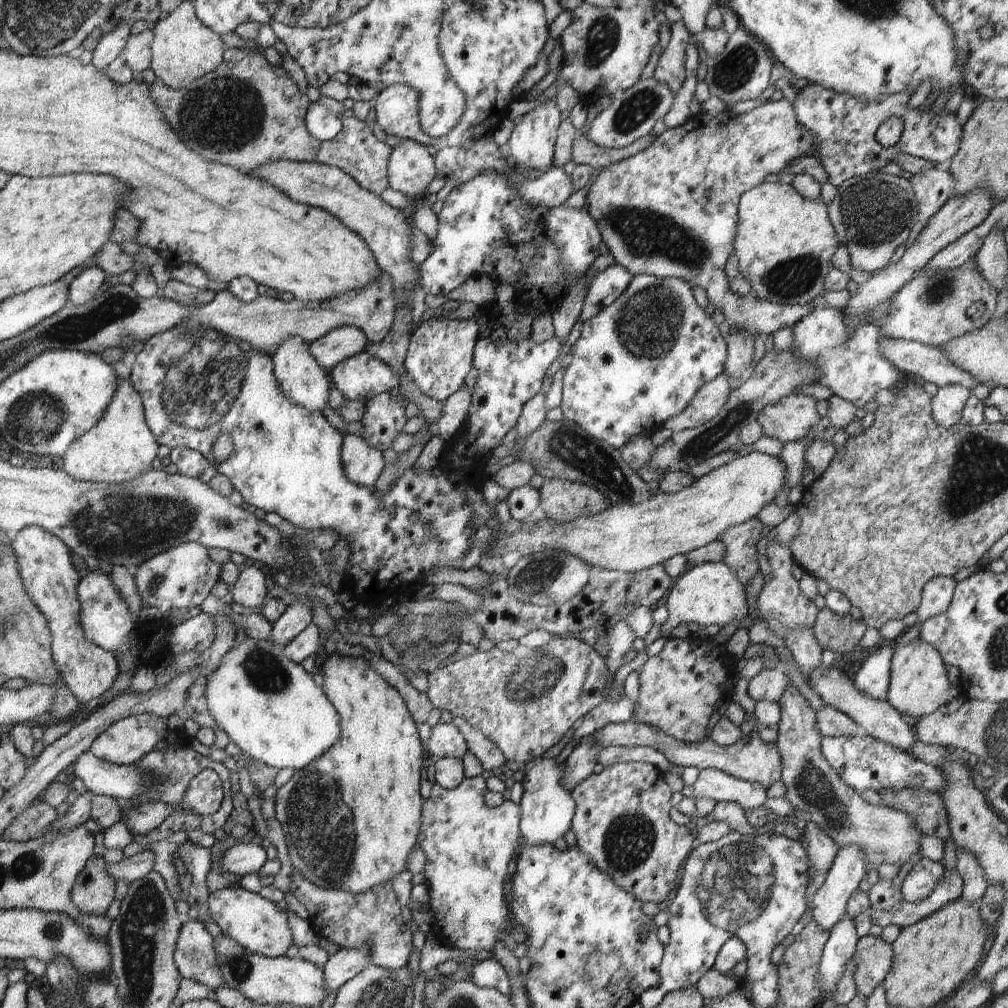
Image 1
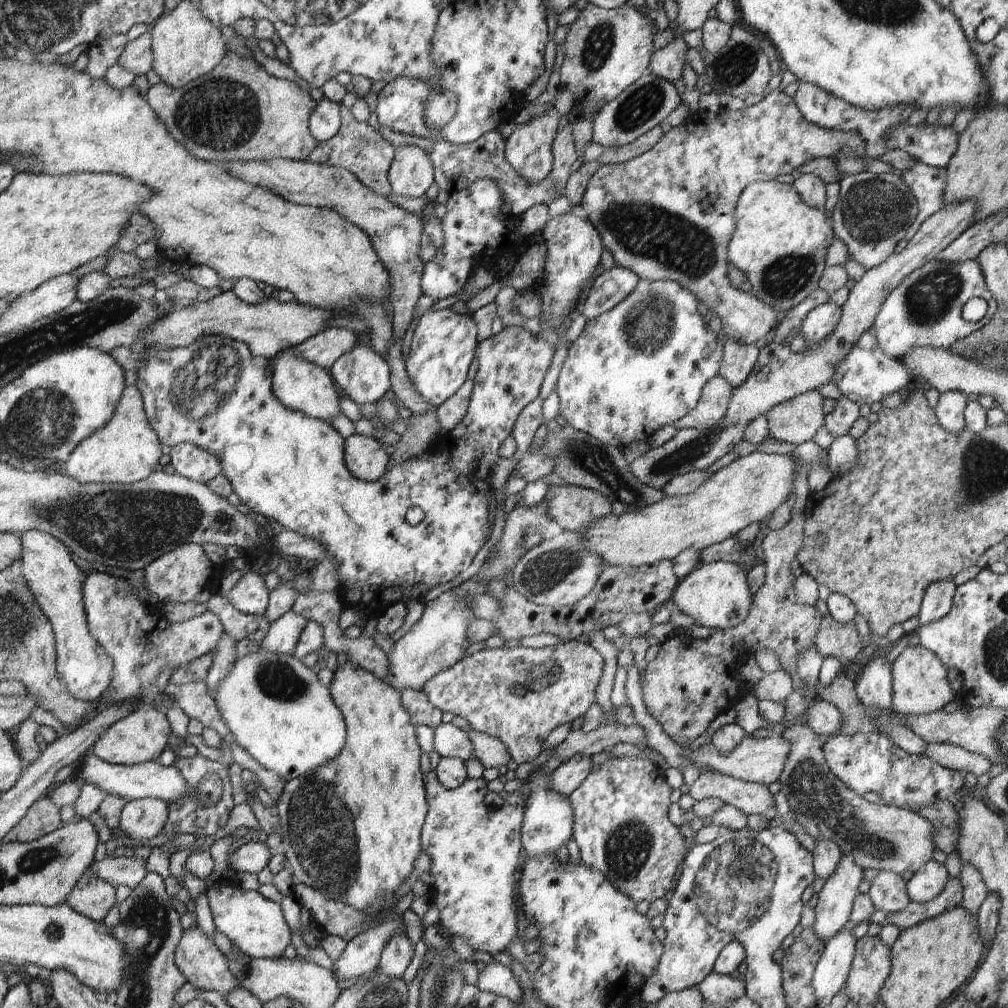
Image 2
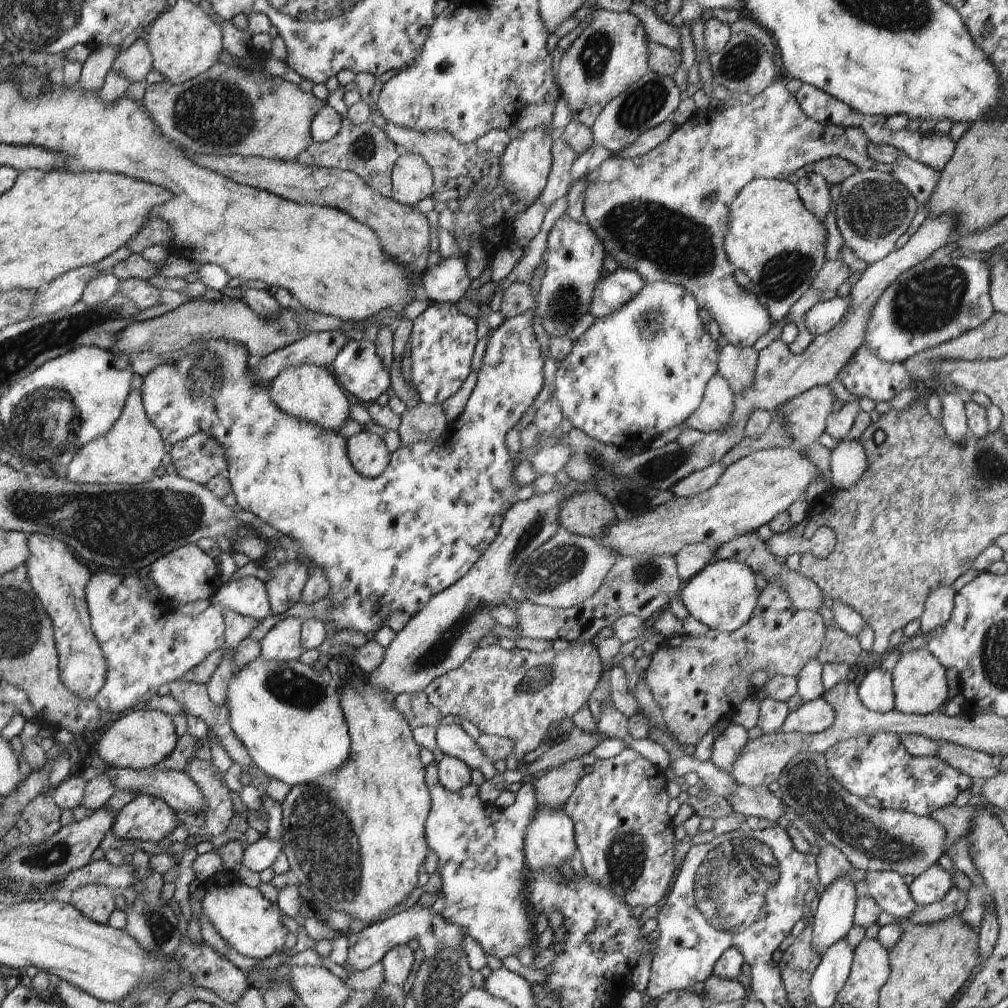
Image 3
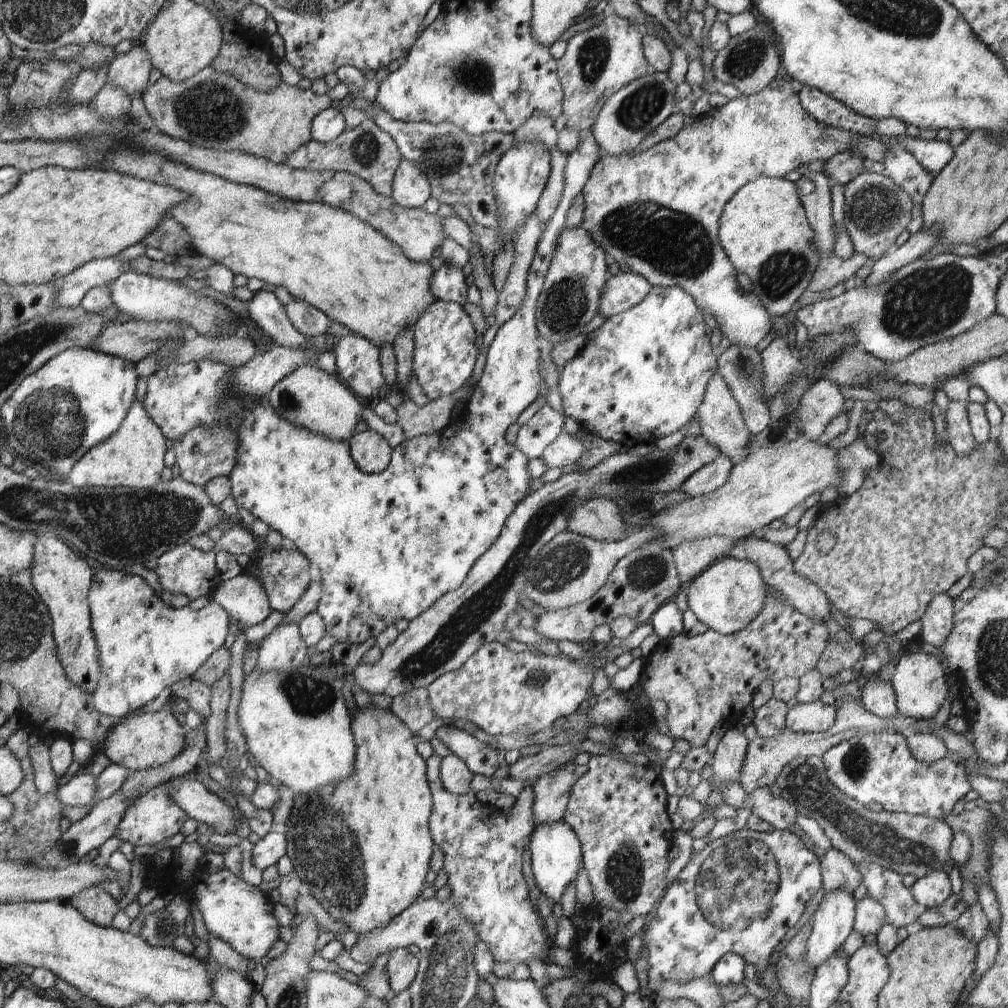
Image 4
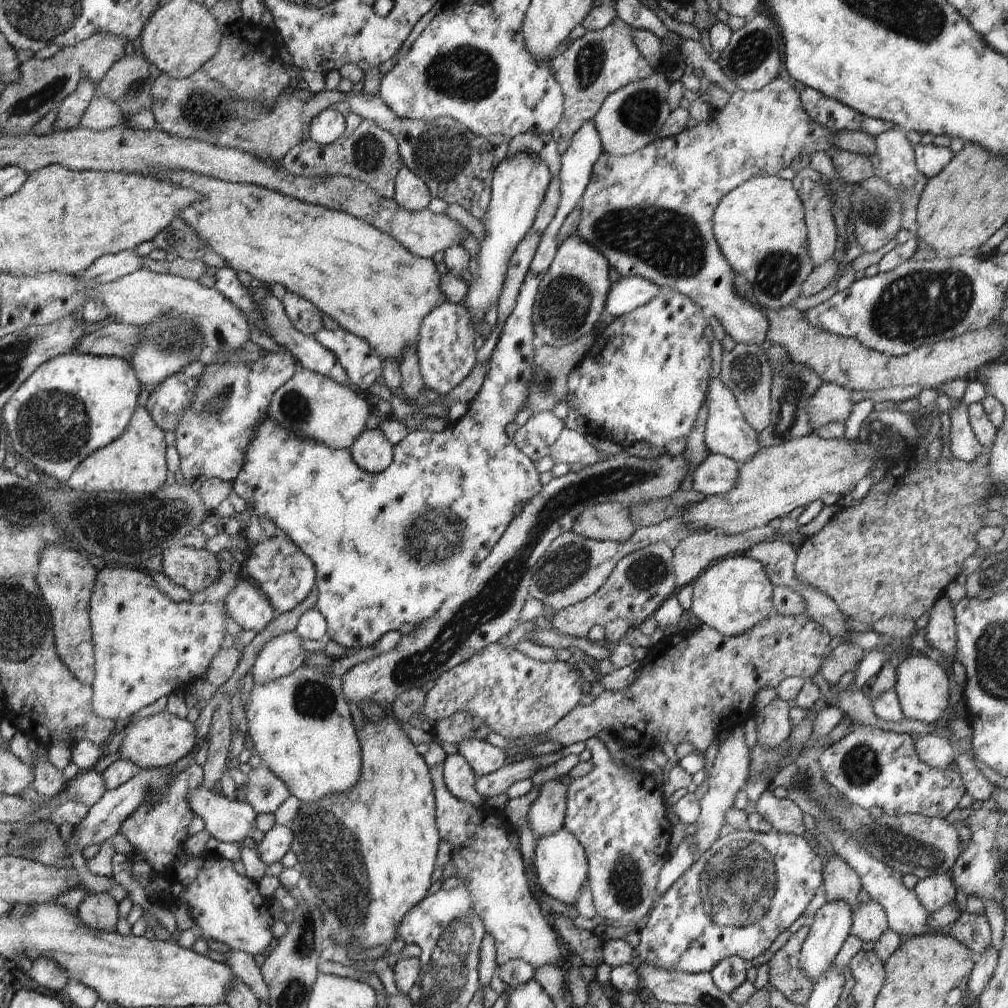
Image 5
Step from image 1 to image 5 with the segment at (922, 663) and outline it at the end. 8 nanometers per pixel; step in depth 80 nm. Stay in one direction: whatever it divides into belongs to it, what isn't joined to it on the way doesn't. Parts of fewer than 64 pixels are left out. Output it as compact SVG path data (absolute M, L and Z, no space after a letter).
M910 652L896 668L894 690L905 718L934 724L948 706L948 675L945 668L924 652Z

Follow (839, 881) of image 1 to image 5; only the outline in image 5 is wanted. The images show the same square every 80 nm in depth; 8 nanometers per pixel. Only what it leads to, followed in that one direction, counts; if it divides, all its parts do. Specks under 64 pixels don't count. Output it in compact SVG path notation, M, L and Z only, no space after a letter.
M826 901L826 903L817 910L813 923L804 944L801 948L799 965L801 969L811 978L812 982L830 966L842 948L846 938L851 935L853 925L853 910L851 906L844 901Z

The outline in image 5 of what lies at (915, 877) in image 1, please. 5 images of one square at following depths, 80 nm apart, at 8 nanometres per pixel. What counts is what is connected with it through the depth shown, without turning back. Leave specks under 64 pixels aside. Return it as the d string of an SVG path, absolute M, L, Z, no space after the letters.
M933 874L919 880L914 887L914 894L929 913L936 912L955 900L956 886L947 874Z

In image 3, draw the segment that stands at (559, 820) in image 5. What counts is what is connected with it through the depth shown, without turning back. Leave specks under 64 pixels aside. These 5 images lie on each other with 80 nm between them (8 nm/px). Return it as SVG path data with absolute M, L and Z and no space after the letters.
M574 759L532 781L538 805L563 808L578 781L585 775L584 767L580 759Z

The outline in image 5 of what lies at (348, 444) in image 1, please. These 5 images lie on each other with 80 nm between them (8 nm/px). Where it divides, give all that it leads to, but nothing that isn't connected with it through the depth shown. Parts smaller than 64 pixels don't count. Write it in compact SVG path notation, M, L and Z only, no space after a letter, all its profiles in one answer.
M378 427L366 429L349 448L352 460L372 474L384 472L392 464L393 450L393 444Z

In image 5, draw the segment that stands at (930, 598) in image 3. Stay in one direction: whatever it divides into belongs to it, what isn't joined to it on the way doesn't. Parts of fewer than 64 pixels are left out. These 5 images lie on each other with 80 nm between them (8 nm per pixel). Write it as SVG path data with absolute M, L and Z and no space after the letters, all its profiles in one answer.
M942 595L929 611L928 623L924 629L927 644L940 649L955 660L955 612L950 605L949 597Z

